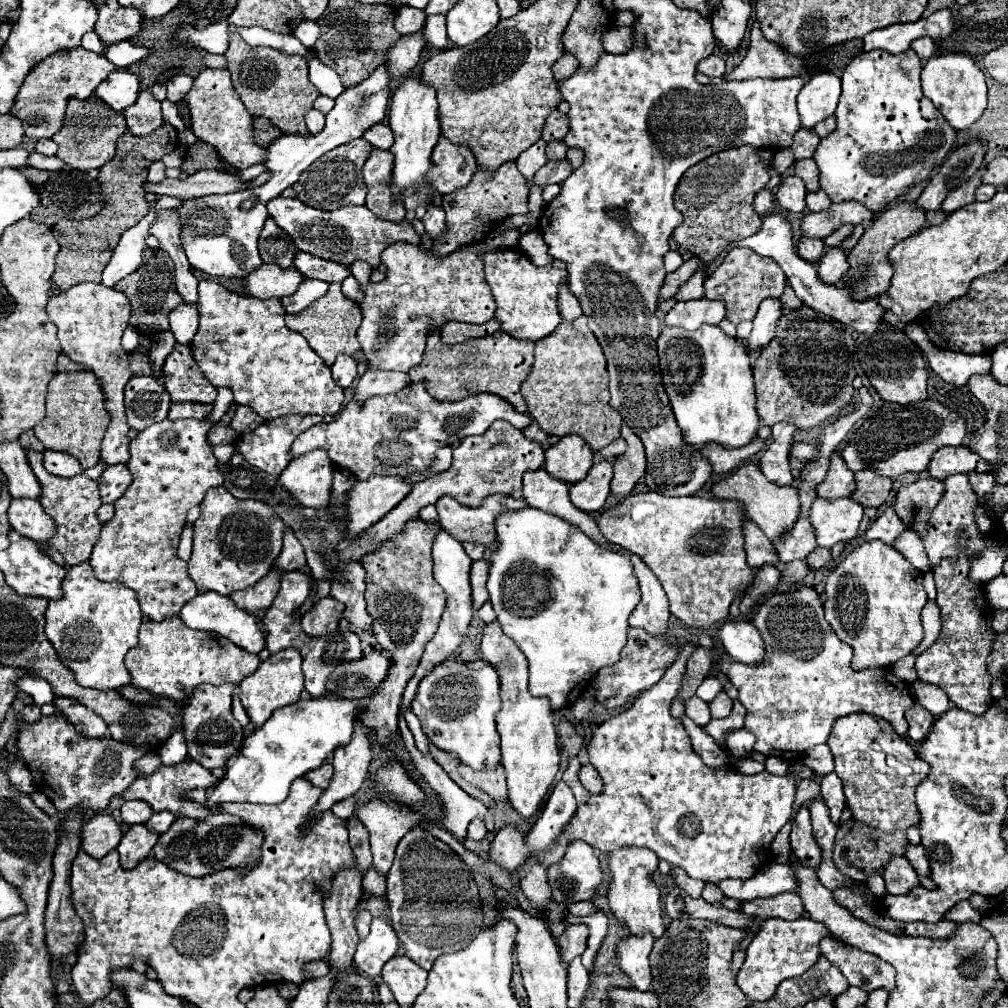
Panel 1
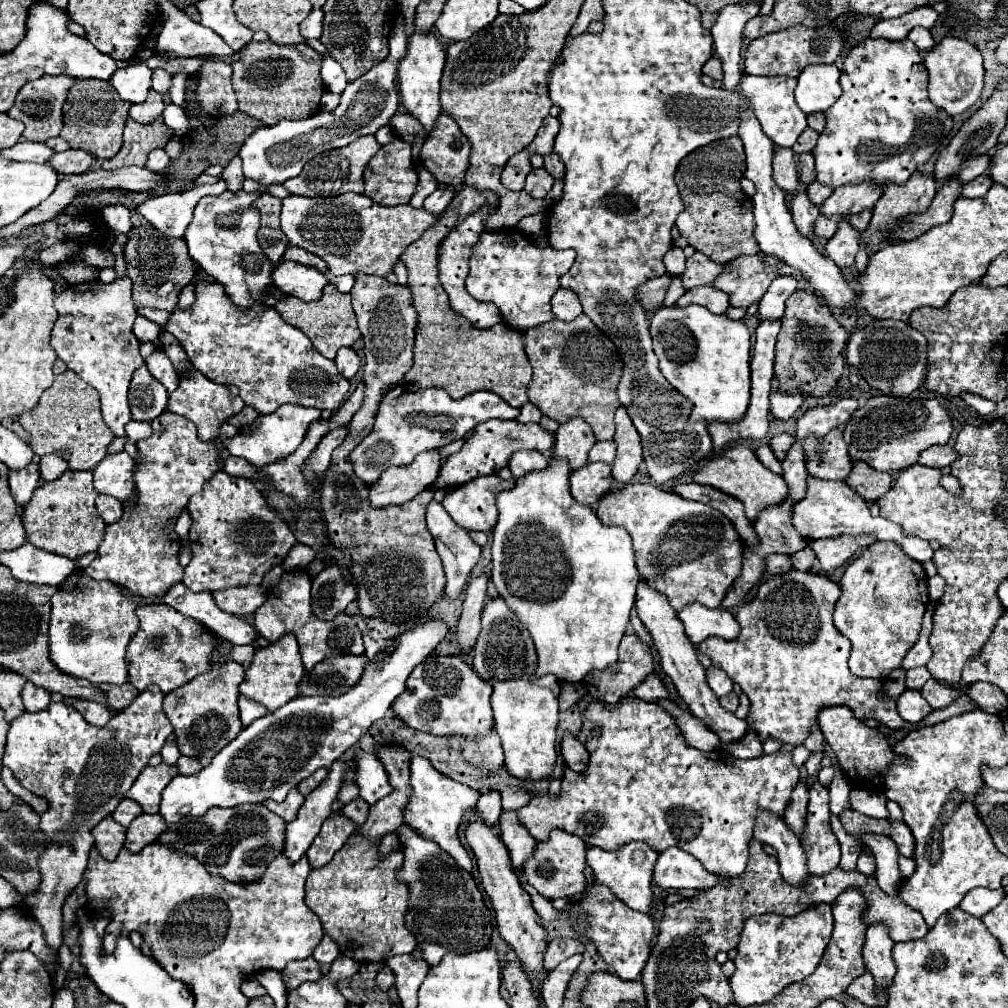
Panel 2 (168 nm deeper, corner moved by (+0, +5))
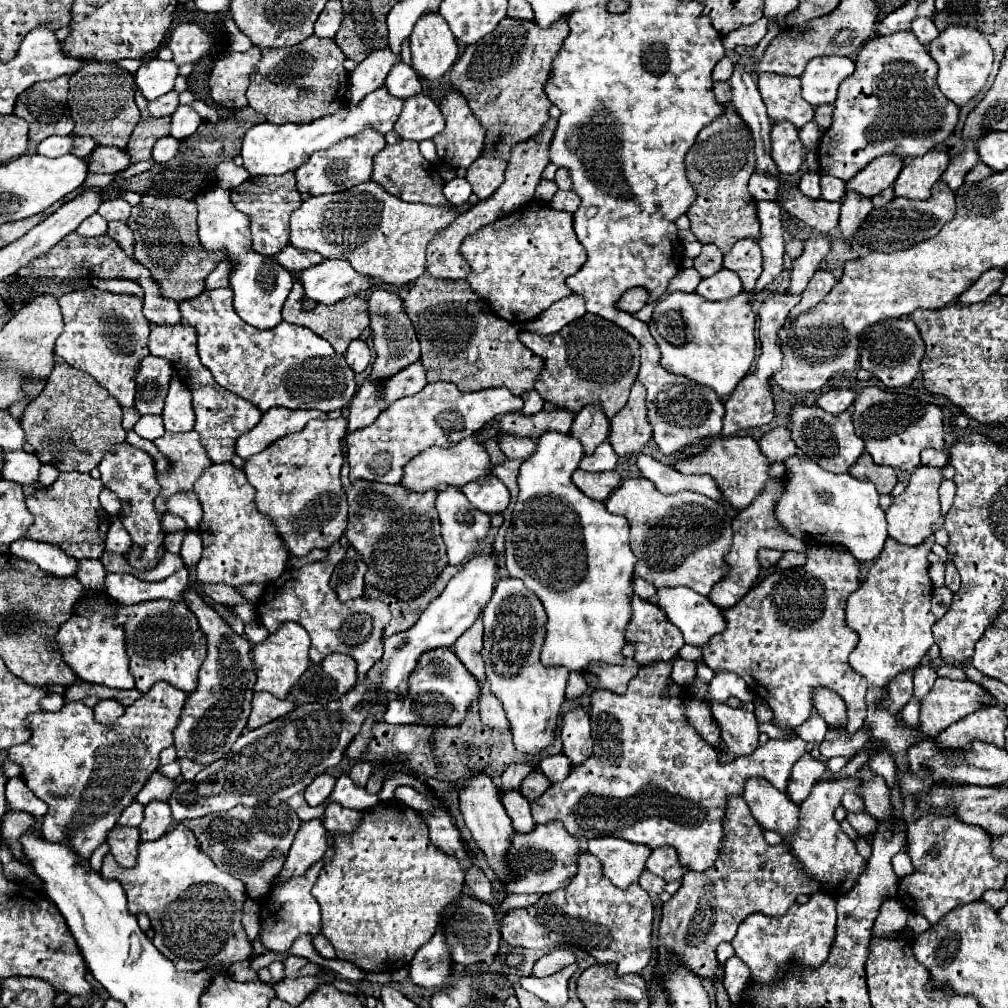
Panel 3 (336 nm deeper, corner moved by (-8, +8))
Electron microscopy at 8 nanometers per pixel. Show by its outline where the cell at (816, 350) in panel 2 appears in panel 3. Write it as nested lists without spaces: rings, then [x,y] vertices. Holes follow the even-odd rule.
[[[818,270],[818,272],[812,276],[810,284],[806,286],[806,290],[802,292],[802,300],[792,308],[790,316],[798,316],[798,314],[806,312],[808,308],[816,306],[816,304],[832,290],[834,284],[836,284],[836,278],[834,278],[828,270]]]

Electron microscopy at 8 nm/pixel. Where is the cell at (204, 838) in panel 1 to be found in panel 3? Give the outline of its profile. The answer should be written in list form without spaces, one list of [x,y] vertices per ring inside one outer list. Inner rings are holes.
[[[282,802],[280,806],[236,806],[228,812],[216,812],[184,822],[184,826],[194,832],[200,848],[214,860],[214,864],[220,870],[242,880],[246,894],[250,898],[260,896],[260,900],[272,890],[272,884],[280,868],[284,866],[300,824],[302,820],[286,802]]]

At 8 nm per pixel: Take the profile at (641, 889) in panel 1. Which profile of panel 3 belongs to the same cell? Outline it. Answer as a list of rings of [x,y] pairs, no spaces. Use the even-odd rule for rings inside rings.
[[[592,838],[586,840],[588,852],[600,858],[604,866],[604,876],[618,888],[628,888],[630,882],[640,878],[640,872],[646,868],[646,858],[650,856],[650,848],[642,844],[632,844],[620,838]]]

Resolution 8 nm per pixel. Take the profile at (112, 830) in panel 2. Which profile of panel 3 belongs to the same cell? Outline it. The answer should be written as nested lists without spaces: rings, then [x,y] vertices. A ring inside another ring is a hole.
[[[116,826],[114,832],[108,834],[108,844],[110,852],[116,858],[116,862],[124,868],[136,866],[136,856],[138,856],[138,844],[140,844],[140,832],[138,828],[128,828],[128,826]]]

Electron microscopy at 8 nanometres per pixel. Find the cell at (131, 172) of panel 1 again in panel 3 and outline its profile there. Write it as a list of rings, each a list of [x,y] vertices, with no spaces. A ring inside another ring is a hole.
[[[136,92],[136,104],[142,112],[140,122],[136,124],[130,142],[128,142],[128,152],[132,156],[132,162],[142,162],[150,160],[152,156],[152,146],[156,144],[158,138],[164,138],[170,134],[170,118],[154,118],[148,112],[148,100],[142,96],[142,92]]]

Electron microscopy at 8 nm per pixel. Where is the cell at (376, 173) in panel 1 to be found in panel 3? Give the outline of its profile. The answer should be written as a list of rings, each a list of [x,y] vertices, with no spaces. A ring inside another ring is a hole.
[[[402,140],[398,144],[386,146],[384,152],[378,152],[374,156],[374,172],[372,180],[382,184],[390,194],[398,196],[404,202],[422,202],[422,204],[432,204],[432,206],[450,206],[450,202],[444,198],[442,188],[444,182],[434,168],[418,150],[418,142],[414,140]]]

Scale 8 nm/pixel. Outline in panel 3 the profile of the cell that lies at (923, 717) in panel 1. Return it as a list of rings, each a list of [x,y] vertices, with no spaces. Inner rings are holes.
[[[924,662],[914,670],[914,696],[916,698],[924,698],[930,690],[932,684],[936,680],[936,668],[932,662]]]

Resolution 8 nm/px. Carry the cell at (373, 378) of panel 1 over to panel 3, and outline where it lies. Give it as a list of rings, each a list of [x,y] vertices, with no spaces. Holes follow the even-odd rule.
[[[344,418],[310,420],[302,432],[288,434],[246,460],[244,472],[256,488],[256,506],[272,520],[288,554],[294,558],[304,558],[316,548],[326,550],[344,534],[348,516],[348,502],[340,482],[344,424]]]

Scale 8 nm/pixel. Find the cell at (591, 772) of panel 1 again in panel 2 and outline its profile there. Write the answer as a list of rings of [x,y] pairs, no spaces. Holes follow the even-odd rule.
[[[564,735],[562,739],[562,755],[564,755],[564,761],[570,769],[582,773],[588,769],[588,751],[586,747],[572,735]]]

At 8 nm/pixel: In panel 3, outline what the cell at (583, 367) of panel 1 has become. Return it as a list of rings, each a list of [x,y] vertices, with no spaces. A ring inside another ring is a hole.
[[[586,314],[574,320],[556,336],[536,336],[520,332],[520,342],[544,360],[544,370],[536,380],[536,392],[558,408],[580,412],[588,404],[600,404],[608,418],[616,416],[628,402],[630,386],[640,368],[640,344],[614,322],[596,314]]]

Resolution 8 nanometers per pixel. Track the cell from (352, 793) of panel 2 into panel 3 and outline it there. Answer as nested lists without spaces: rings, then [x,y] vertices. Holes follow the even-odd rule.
[[[364,760],[364,762],[356,762],[356,764],[352,766],[352,770],[350,770],[350,778],[352,778],[354,784],[358,784],[358,786],[364,786],[370,774],[372,774],[372,764],[366,762],[366,760]]]

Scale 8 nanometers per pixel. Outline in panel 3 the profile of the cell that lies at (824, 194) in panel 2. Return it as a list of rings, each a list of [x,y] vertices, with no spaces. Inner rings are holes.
[[[822,174],[822,182],[820,182],[820,188],[822,188],[822,198],[824,200],[842,200],[844,192],[846,192],[846,182],[836,178],[836,176],[830,176],[830,174]]]

